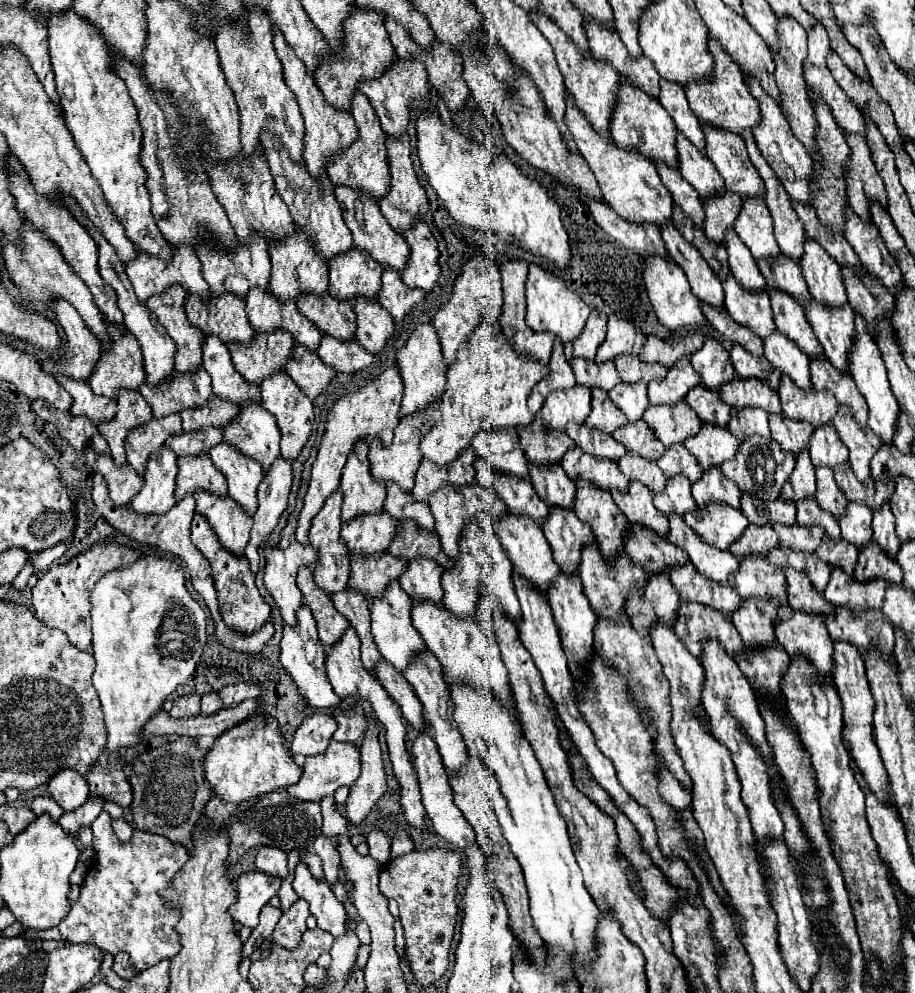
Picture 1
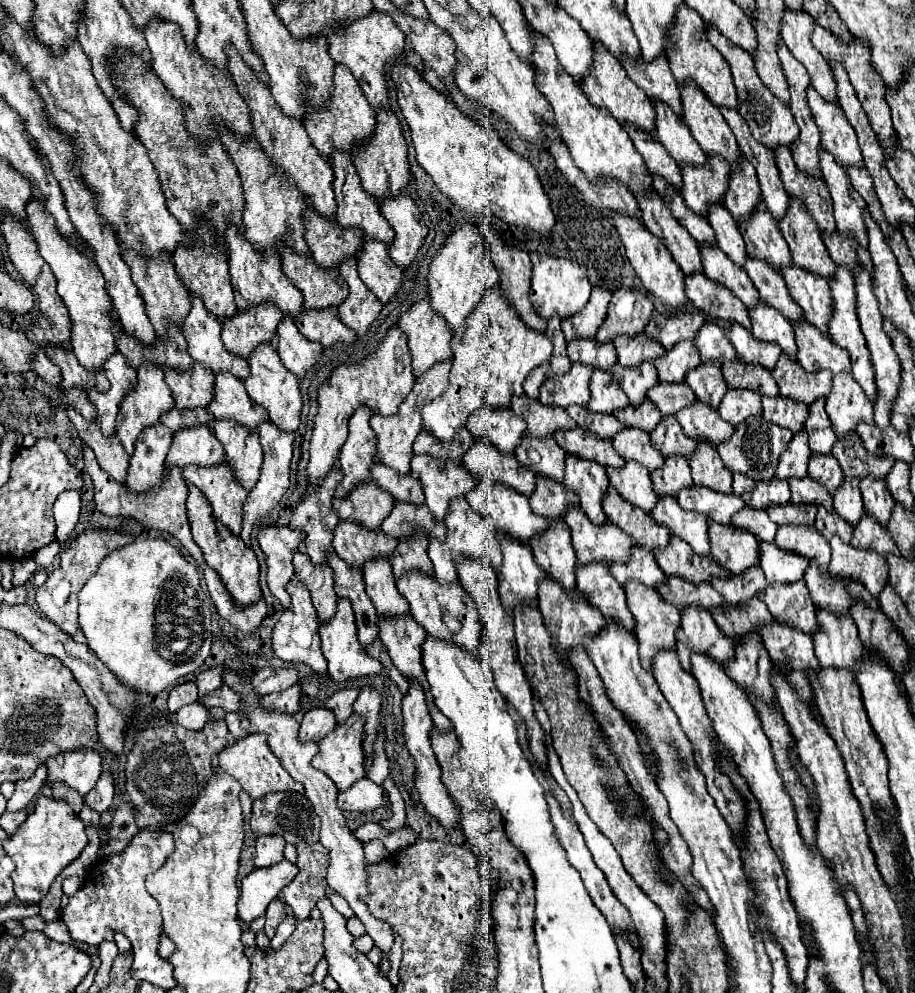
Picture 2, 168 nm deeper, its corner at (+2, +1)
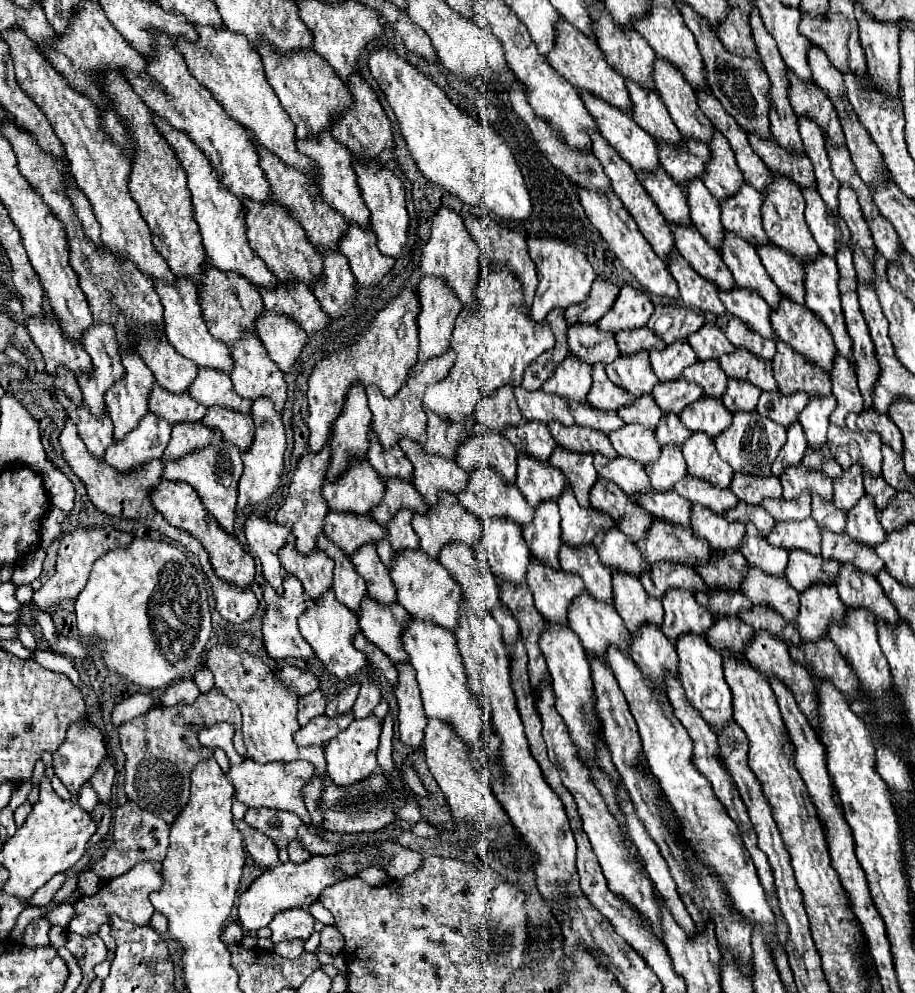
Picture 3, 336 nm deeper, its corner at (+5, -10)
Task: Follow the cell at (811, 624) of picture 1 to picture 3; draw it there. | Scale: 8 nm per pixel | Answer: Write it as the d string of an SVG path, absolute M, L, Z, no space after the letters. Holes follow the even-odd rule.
M749 566L749 580L741 584L741 592L751 598L753 604L767 604L785 620L795 622L799 610L799 592L787 580L769 576L759 568Z

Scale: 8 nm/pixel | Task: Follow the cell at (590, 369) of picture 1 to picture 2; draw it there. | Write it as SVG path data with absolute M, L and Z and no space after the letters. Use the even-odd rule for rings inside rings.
M578 339L568 343L568 357L572 363L592 365L594 369L604 369L606 373L612 371L616 365L616 349L612 343L598 345L594 339Z

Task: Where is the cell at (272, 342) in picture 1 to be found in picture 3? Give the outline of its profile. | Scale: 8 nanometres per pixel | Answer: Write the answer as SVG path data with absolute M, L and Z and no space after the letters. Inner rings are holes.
M205 264L205 276L203 282L197 286L197 296L199 296L199 306L203 312L203 320L211 332L213 338L229 344L233 340L239 340L243 332L253 330L257 316L263 310L263 300L243 276L225 276L223 272L217 272L217 268Z

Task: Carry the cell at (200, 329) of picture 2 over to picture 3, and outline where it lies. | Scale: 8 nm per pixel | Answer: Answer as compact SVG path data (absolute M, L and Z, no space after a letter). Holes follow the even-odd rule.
M177 278L173 284L165 284L163 280L153 280L155 292L163 304L165 310L165 334L169 338L169 342L173 344L173 348L183 356L189 358L191 362L195 362L197 366L205 366L205 368L217 368L221 372L231 372L233 370L233 360L229 354L227 344L223 344L221 340L215 340L201 316L201 308L197 304L197 288L191 280L185 278Z

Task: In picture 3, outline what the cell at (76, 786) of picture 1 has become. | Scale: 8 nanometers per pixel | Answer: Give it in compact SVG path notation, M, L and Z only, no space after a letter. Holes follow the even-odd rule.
M87 718L83 724L69 726L65 742L53 754L53 768L67 790L77 794L93 776L105 754L107 750L101 730Z

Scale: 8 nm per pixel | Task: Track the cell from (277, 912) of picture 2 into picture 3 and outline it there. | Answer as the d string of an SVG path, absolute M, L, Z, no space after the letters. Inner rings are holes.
M303 908L279 912L269 924L273 932L271 940L273 942L281 942L281 940L303 940L305 942L313 934L313 924L315 924L313 916Z

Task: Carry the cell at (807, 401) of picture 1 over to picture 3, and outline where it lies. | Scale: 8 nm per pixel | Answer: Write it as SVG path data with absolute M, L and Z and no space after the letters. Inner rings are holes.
M777 342L777 354L773 358L773 374L775 374L775 380L783 394L793 394L793 392L803 390L809 396L815 396L815 394L831 396L829 372L821 372L821 368L809 366L809 362L803 356L797 356L797 352L793 352L793 348L789 348L789 344L785 344L785 342Z

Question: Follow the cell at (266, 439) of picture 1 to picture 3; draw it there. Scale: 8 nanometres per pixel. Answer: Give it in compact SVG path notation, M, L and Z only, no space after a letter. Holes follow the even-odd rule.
M199 368L197 380L193 380L193 384L189 384L189 394L191 394L191 398L195 398L199 404L203 404L207 408L225 406L225 408L233 408L237 412L251 410L251 402L241 398L233 390L231 378L221 370Z

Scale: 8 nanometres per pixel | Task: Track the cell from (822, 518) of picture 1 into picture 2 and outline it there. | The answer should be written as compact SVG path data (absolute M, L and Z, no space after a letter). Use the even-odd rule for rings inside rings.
M810 477L806 479L792 479L790 491L792 491L792 503L794 505L824 505L824 509L832 511L832 497L826 493L822 485L812 481Z

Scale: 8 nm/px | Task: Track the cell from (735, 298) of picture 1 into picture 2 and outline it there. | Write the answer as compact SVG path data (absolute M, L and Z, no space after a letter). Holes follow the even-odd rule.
M700 247L702 253L702 265L704 275L720 285L726 285L748 309L756 307L760 303L760 297L756 293L756 287L752 281L748 281L748 273L744 273L742 267L734 265L726 253L722 253L718 247Z

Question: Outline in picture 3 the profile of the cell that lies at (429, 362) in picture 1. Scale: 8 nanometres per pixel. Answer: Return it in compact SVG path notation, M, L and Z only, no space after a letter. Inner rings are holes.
M425 276L425 280L421 280L421 284L419 284L419 304L421 304L421 312L417 316L419 360L425 362L433 356L441 356L441 352L447 352L453 322L455 322L457 314L461 312L461 302L457 300L457 296L453 296L449 292L449 286L445 284L445 280L437 280L437 276Z

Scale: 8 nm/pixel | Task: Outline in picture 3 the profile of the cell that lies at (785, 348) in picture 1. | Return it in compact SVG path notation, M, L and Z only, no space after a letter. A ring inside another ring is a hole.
M735 286L733 290L719 290L719 296L727 312L739 316L751 330L759 332L761 336L765 338L771 336L777 340L771 328L771 322L769 322L771 306L765 300L761 300L761 296L757 296L755 292L749 292L747 288L739 288L739 286Z

